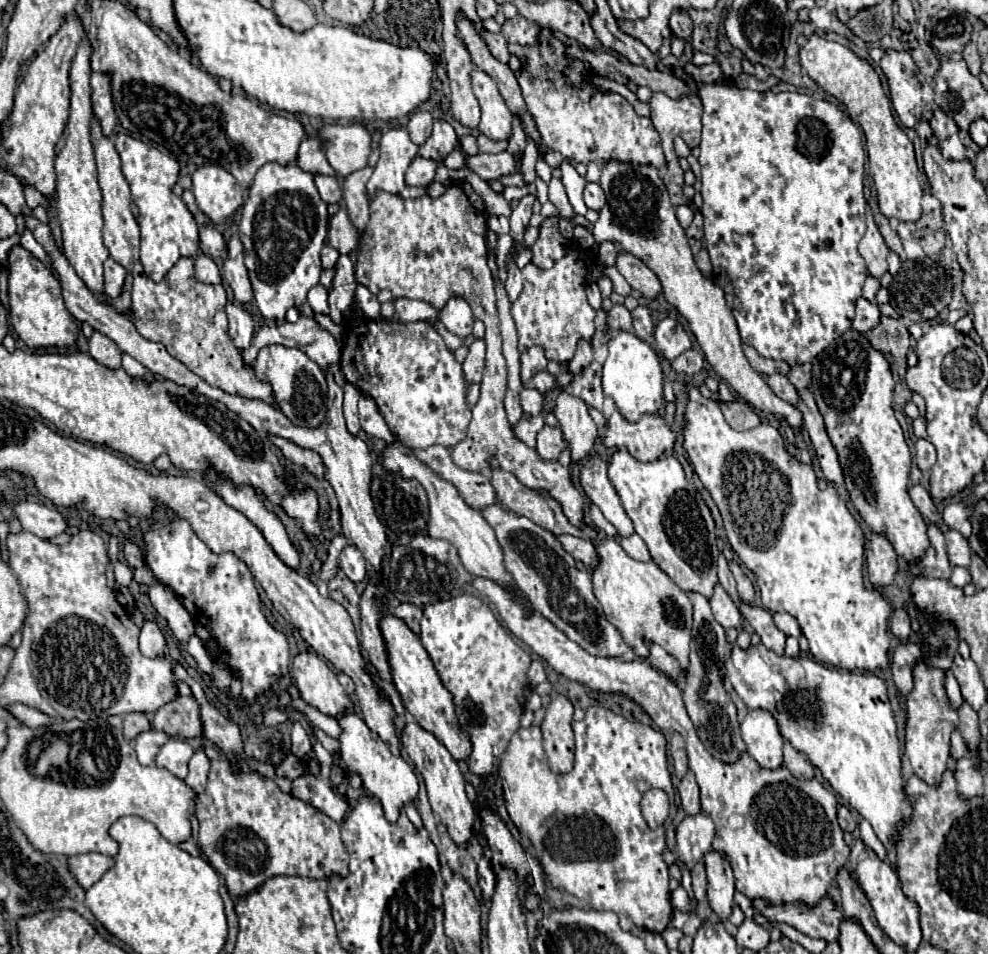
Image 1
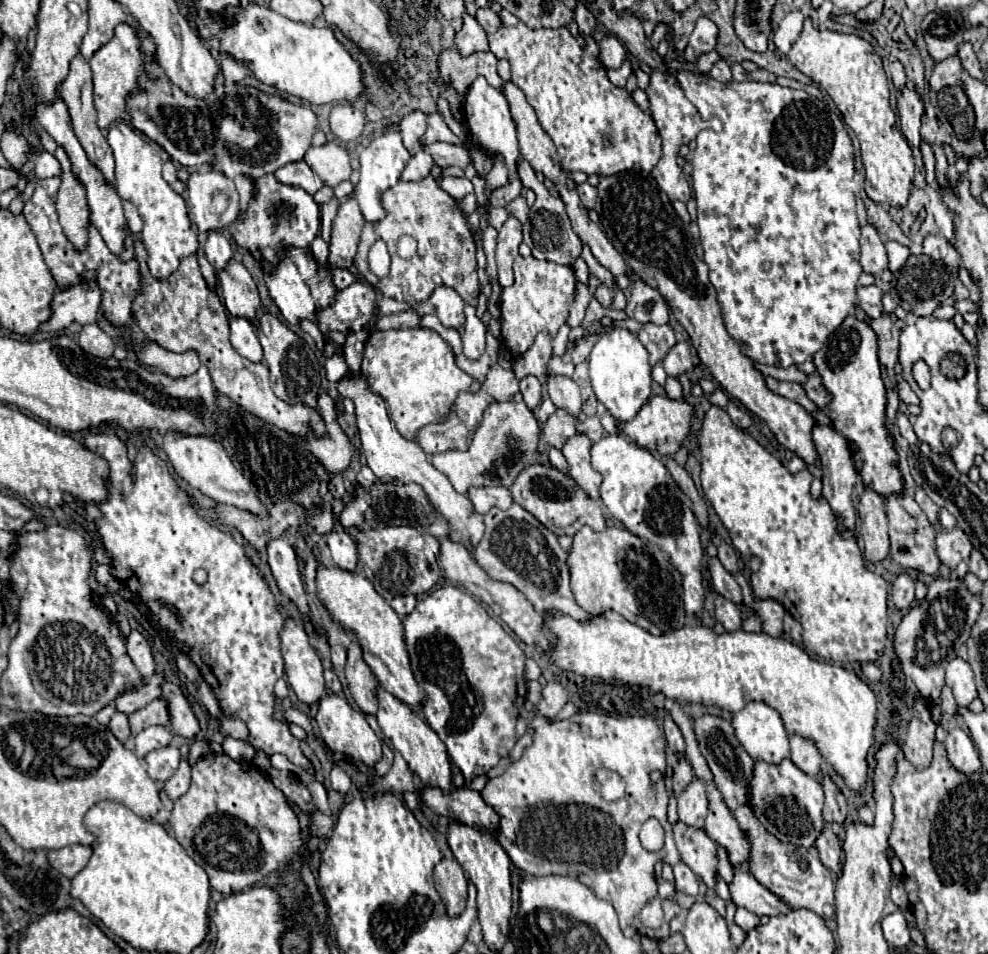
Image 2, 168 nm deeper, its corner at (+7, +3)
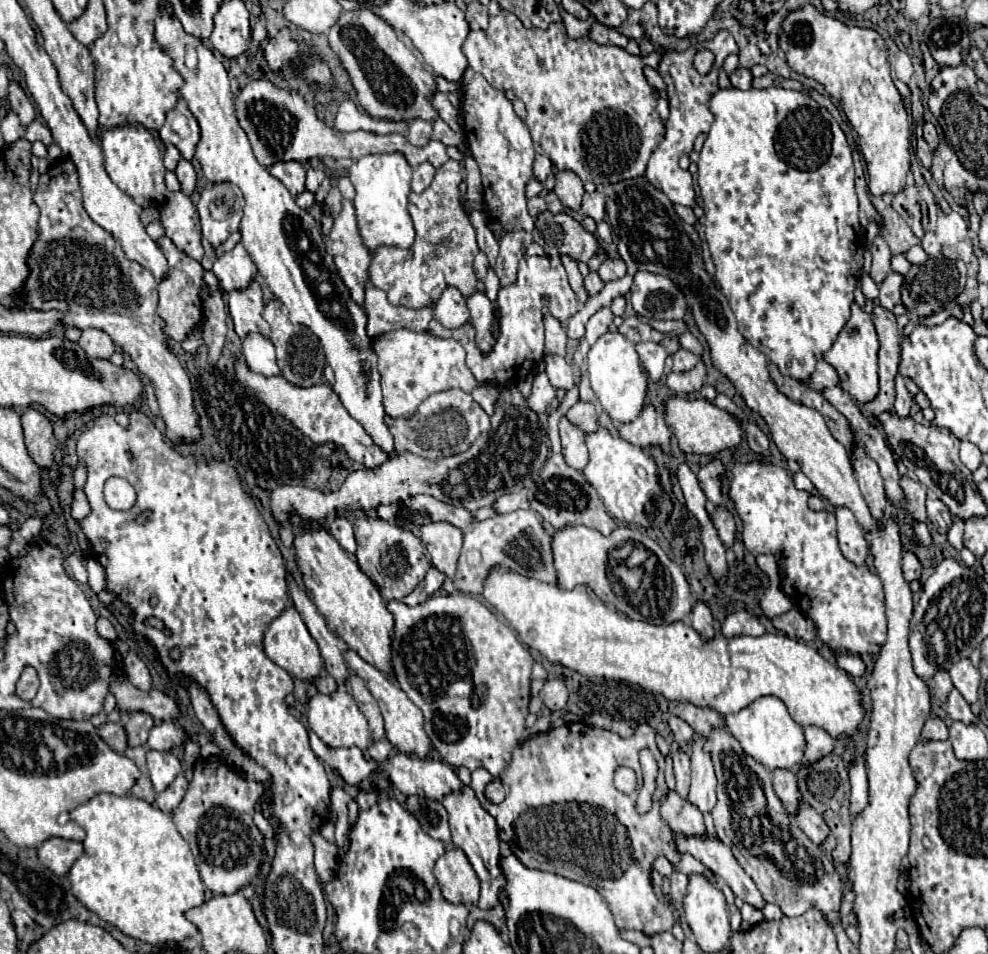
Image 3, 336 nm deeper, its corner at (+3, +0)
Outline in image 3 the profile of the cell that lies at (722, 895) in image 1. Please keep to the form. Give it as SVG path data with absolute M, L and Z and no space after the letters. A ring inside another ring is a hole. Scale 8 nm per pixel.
M675 791L667 793L667 799L661 805L661 817L669 823L669 827L679 837L705 837L705 823L701 811L681 799Z

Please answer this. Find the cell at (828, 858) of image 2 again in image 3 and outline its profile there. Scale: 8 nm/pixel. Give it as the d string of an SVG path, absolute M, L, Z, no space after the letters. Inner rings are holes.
M803 803L803 807L799 807L799 815L793 819L797 823L797 827L815 843L815 845L823 845L827 835L829 835L829 827L823 821L823 817L807 803Z

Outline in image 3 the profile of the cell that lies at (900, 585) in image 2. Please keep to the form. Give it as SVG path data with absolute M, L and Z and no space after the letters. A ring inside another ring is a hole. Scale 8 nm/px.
M911 551L903 555L903 577L907 581L915 581L921 577L921 563L917 561L917 557Z

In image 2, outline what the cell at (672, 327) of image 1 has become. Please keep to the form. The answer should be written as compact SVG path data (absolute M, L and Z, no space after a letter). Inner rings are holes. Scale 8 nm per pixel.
M645 324L643 330L637 334L637 338L647 348L647 352L649 352L649 364L651 366L655 366L657 362L661 362L665 358L665 354L677 342L675 340L675 332L673 332L673 328L669 324L665 324L665 326Z

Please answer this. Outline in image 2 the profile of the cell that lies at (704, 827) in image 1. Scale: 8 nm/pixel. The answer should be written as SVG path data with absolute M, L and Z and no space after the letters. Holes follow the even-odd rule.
M695 776L693 782L679 794L679 820L689 826L703 828L707 812L709 812L707 786L703 784L703 780Z

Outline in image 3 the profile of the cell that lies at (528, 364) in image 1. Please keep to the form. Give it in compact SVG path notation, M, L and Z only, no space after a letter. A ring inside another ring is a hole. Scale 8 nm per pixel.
M553 317L545 319L545 355L561 355L565 357L567 333L561 323Z

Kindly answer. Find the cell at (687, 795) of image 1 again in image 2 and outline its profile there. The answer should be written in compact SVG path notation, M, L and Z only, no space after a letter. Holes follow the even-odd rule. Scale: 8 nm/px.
M681 758L677 762L677 766L673 768L673 790L675 790L675 794L681 794L691 780L693 780L693 768L689 766L689 762L685 758Z

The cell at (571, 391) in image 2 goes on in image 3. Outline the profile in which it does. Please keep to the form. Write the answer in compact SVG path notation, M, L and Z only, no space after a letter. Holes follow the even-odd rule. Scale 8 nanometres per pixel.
M549 355L547 357L547 369L545 369L551 385L555 389L571 391L575 387L575 373L573 367L559 355Z

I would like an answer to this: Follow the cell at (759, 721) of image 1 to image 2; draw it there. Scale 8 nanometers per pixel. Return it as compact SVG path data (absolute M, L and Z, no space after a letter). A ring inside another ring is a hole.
M749 702L731 720L735 736L755 762L779 764L789 756L789 738L781 716L765 702Z

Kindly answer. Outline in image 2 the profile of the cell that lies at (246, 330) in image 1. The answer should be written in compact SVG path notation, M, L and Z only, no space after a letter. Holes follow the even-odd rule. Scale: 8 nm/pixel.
M231 318L229 328L231 328L233 348L241 356L249 358L251 362L263 362L263 348L259 344L259 338L257 338L257 332L255 332L253 324L245 318Z

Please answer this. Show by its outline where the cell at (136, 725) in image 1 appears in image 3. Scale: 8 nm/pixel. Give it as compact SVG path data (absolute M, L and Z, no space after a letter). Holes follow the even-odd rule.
M105 723L105 725L101 725L99 735L103 735L103 739L107 739L107 743L111 743L111 747L115 747L115 751L125 753L125 749L127 749L127 733L125 733L125 727L121 723Z

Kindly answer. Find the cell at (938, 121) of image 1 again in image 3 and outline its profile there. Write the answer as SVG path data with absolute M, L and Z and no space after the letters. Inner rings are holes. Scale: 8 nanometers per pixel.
M925 123L925 125L923 125L923 137L925 137L925 141L929 143L931 151L935 151L935 149L937 149L937 143L939 143L939 137L937 137L937 129L935 129L933 123Z

